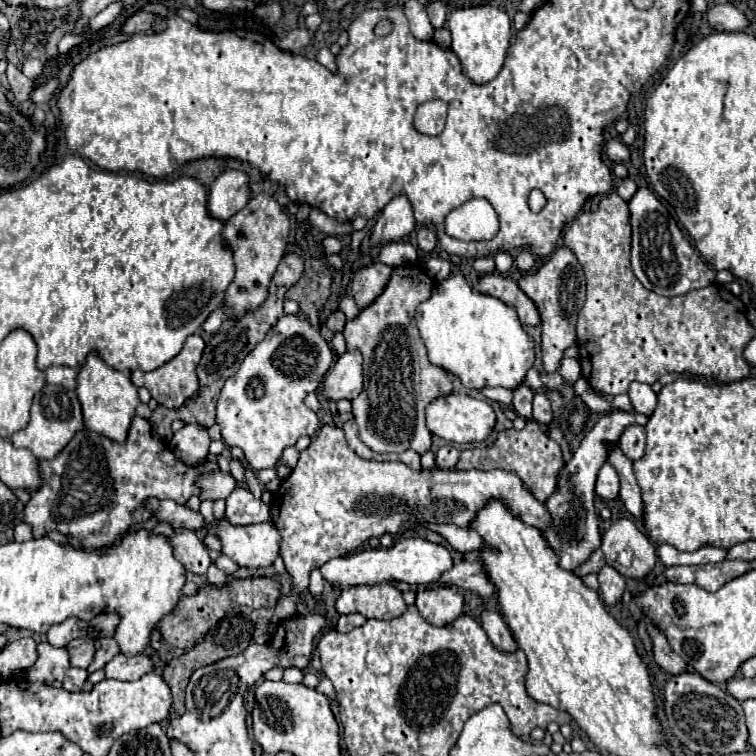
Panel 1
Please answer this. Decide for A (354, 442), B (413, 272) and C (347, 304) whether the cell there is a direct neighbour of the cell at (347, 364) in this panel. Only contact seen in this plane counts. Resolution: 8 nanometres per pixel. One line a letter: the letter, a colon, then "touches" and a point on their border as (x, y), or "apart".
A: apart
B: touches (362, 371)
C: apart

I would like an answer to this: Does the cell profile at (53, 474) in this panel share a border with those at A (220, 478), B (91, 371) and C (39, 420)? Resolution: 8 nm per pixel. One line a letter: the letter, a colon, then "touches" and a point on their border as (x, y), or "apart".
A: touches (199, 476)
B: touches (109, 437)
C: touches (63, 448)

